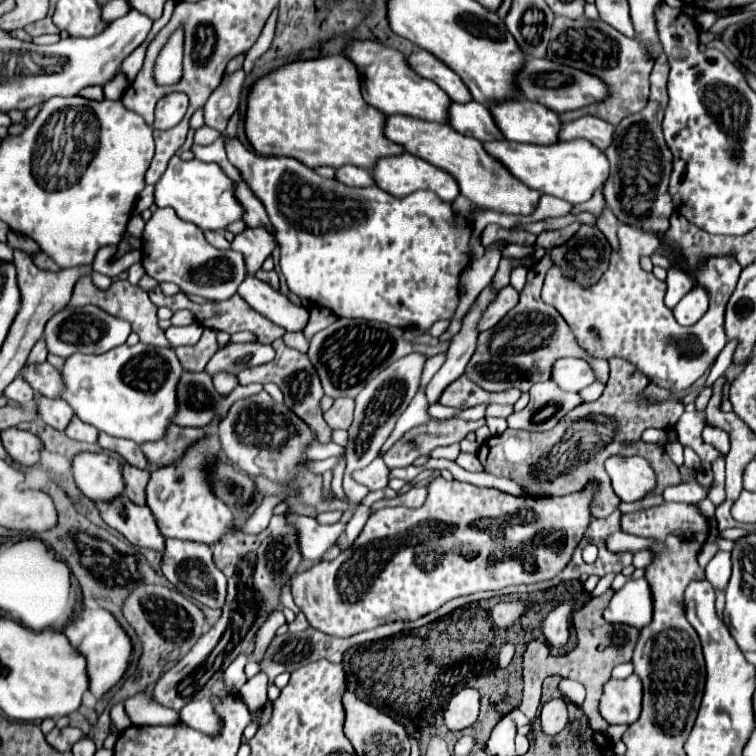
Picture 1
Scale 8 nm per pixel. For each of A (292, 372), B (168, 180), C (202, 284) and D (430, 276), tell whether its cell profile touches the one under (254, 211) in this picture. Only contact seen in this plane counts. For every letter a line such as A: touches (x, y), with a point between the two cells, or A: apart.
A: apart
B: touches (237, 201)
C: apart
D: touches (260, 203)

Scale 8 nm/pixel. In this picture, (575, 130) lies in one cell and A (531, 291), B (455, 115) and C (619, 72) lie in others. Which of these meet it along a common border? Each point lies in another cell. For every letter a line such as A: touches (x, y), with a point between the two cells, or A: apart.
A: apart
B: apart
C: touches (590, 115)

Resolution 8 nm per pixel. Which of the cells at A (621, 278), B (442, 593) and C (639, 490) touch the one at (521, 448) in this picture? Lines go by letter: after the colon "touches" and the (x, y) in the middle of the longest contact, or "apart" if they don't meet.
A: touches (632, 364)
B: touches (561, 495)
C: touches (626, 457)

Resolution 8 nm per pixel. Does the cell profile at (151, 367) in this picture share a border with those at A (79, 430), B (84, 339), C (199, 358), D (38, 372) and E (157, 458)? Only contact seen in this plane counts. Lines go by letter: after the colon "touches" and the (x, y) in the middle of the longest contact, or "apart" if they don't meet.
A: touches (87, 423)
B: touches (95, 354)
C: touches (178, 358)
D: touches (62, 383)
E: touches (156, 440)

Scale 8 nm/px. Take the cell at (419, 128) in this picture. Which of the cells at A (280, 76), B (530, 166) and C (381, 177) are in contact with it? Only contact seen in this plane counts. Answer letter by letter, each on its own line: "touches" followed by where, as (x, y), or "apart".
A: touches (388, 138)
B: touches (509, 171)
C: touches (435, 166)

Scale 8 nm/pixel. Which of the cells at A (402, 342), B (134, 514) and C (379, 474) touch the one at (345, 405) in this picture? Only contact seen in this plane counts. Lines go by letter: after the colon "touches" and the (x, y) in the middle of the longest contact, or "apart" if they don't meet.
A: touches (345, 396)
B: apart
C: apart

